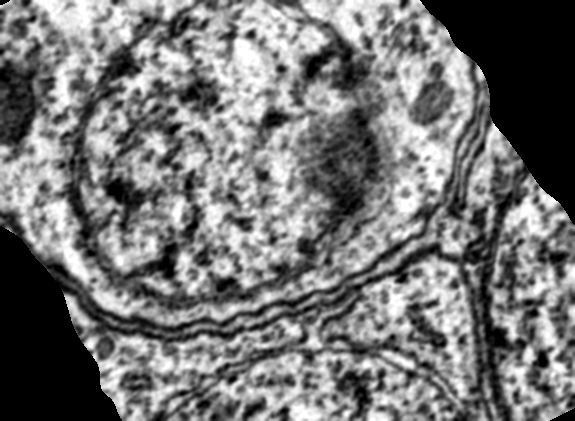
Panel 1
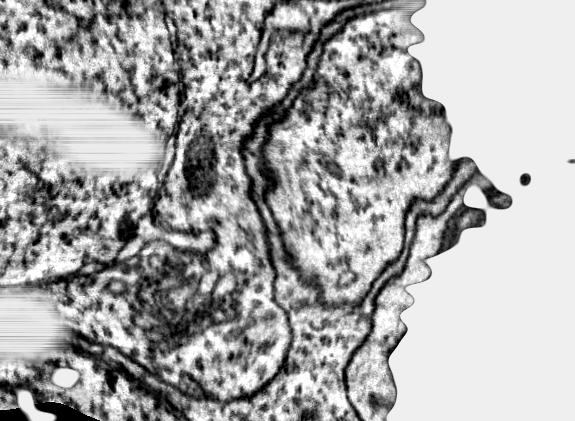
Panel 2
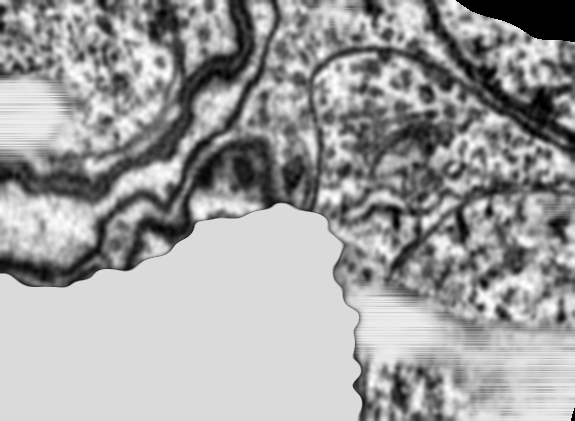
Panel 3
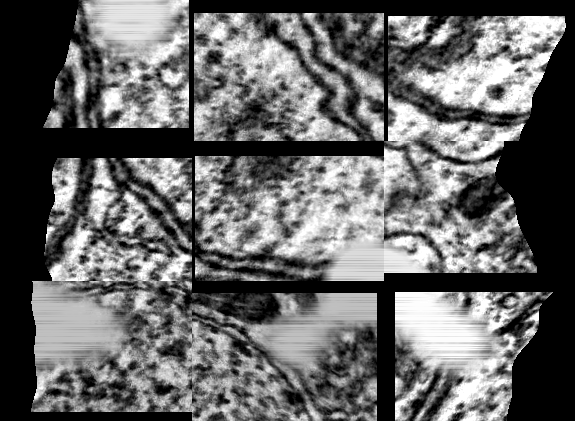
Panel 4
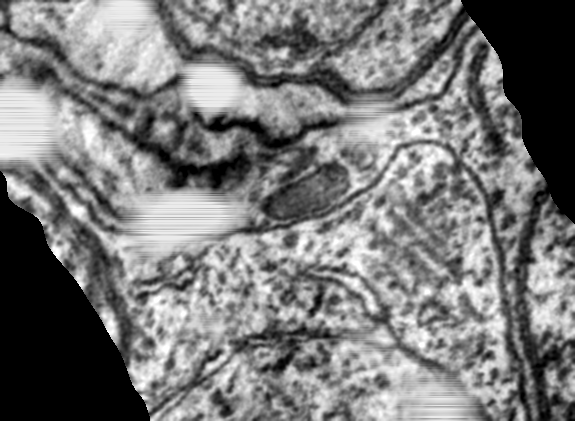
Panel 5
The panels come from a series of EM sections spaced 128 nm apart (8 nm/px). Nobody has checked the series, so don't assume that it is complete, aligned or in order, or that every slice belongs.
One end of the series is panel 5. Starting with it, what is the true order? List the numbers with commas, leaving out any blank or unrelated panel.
5, 3, 2, 4, 1

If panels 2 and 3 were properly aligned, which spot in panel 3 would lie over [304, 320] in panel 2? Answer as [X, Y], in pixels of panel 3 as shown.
[304, 105]

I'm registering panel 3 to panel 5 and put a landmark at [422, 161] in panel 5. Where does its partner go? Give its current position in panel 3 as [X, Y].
[328, 81]

